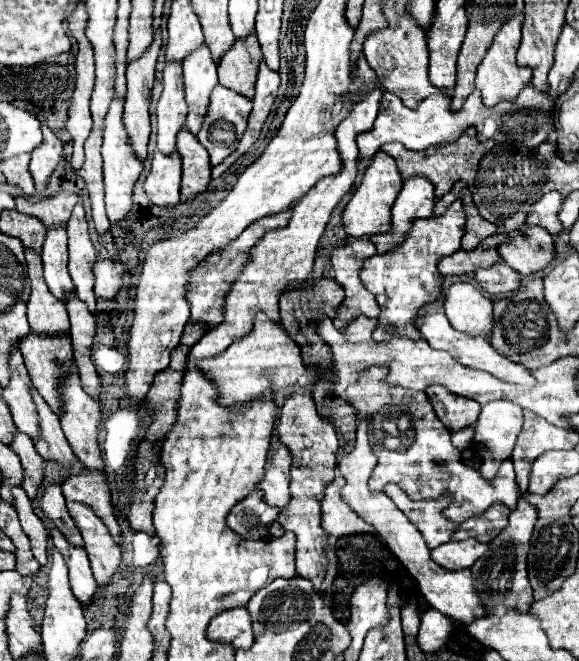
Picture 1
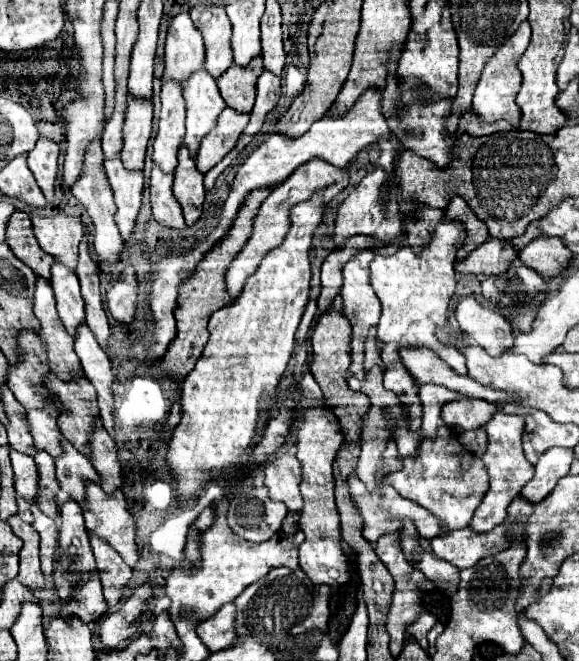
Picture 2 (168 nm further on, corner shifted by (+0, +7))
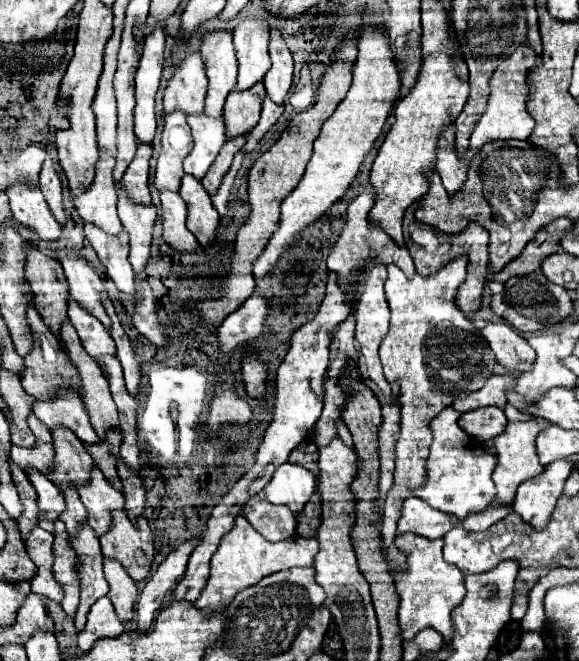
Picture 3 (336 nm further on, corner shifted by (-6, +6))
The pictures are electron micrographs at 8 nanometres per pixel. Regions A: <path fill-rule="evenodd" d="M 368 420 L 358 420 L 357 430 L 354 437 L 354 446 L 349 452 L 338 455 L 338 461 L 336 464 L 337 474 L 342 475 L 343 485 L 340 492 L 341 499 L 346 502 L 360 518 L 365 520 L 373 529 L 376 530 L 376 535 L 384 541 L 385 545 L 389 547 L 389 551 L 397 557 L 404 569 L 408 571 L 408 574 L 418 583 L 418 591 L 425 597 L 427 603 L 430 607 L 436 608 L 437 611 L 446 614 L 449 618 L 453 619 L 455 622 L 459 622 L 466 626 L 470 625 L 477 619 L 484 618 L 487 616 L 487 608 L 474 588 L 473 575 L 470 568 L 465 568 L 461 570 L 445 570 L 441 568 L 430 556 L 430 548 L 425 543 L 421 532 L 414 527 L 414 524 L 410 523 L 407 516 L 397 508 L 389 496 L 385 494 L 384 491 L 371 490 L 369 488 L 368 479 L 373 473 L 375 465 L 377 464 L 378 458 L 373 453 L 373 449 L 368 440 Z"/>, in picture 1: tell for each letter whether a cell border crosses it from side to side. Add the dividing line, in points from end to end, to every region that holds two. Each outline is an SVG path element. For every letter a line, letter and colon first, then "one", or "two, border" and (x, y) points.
A: one

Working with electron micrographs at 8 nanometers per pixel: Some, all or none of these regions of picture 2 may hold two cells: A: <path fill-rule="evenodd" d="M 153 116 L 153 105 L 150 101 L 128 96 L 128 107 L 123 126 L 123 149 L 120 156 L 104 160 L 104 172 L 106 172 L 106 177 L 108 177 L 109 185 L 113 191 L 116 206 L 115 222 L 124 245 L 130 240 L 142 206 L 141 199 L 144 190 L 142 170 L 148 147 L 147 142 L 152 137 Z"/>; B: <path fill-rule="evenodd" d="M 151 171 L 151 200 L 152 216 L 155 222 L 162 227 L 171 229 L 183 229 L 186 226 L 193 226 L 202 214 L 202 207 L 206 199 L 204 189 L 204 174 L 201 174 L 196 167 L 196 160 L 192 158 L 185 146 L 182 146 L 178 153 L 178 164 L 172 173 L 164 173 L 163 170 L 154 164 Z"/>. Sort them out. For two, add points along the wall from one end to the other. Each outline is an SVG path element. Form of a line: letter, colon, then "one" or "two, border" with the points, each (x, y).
A: two, border (120, 156), (120, 161), (125, 167), (141, 171)
B: two, border (172, 174), (172, 194), (178, 202), (186, 225)

